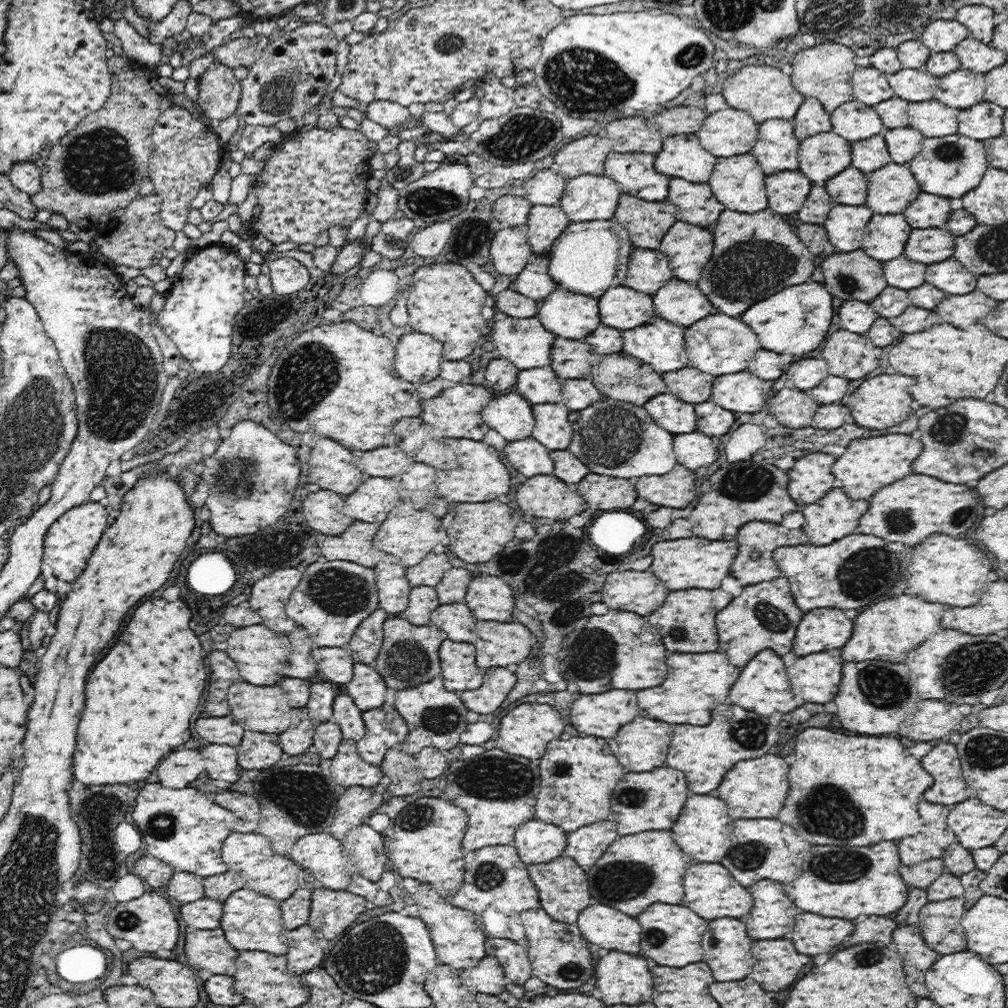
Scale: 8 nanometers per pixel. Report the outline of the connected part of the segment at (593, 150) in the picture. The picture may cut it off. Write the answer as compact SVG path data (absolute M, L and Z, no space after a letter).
M584 134L558 150L553 158L554 168L566 179L583 174L602 176L606 157L612 151L612 142L605 135Z

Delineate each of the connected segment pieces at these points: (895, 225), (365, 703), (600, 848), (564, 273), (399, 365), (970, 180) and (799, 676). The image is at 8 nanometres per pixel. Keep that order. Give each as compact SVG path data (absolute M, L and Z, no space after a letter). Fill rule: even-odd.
M873 213L864 227L861 248L875 260L886 262L904 255L904 244L913 228L907 223L903 213Z
M355 663L353 677L346 683L350 695L358 708L369 711L382 706L386 700L387 684L382 675L372 666Z
M616 821L595 822L567 833L563 856L574 859L583 869L596 864L609 844L619 837Z
M613 220L570 223L546 255L549 275L559 288L599 299L609 288L624 285L627 266L635 249L628 234Z
M426 334L403 335L395 346L395 369L415 385L424 384L439 376L443 344Z
M956 133L940 138L925 138L921 151L908 163L922 191L948 199L962 198L980 184L989 160L983 141Z
M840 650L816 652L798 658L794 666L788 666L788 678L794 694L804 702L814 704L826 704L834 700L844 663Z

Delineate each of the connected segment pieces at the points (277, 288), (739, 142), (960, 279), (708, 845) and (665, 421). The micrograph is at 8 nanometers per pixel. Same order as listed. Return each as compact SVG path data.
M286 256L268 262L269 277L275 296L288 296L302 290L309 282L309 270L298 260Z
M728 107L708 115L695 136L710 154L728 158L750 153L758 133L759 124L748 112Z
M951 257L939 263L927 265L925 282L948 295L967 295L977 288L977 277Z
M692 794L686 799L682 812L680 812L678 820L672 826L671 831L674 834L673 839L676 844L684 852L687 852L694 862L720 863L727 855L732 842L733 823L734 819L728 815L726 803L724 800L720 800L720 797L714 798L714 796L696 796L696 794Z
M666 392L652 397L644 407L660 428L673 435L697 430L695 405L680 400L675 394Z

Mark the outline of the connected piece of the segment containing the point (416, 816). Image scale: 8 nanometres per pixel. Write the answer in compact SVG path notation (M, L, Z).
M444 797L417 798L400 812L386 834L388 867L404 878L435 885L455 896L463 885L465 857L462 838L468 826L468 816Z

